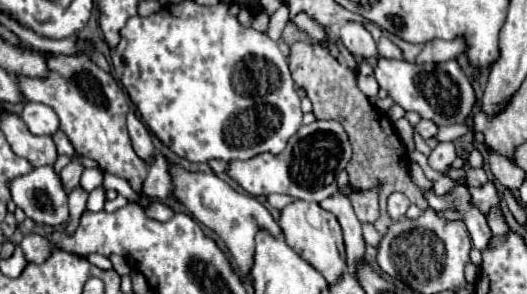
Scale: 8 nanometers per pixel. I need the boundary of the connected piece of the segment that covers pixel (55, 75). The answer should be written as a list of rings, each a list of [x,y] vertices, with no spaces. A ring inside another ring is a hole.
[[[52,54],[52,60],[48,60],[48,80],[20,80],[20,76],[16,76],[16,86],[26,102],[42,102],[58,114],[60,130],[70,138],[78,156],[98,162],[102,172],[128,180],[132,190],[140,192],[148,164],[144,164],[132,148],[126,130],[128,96],[112,74],[98,68],[84,54]]]

